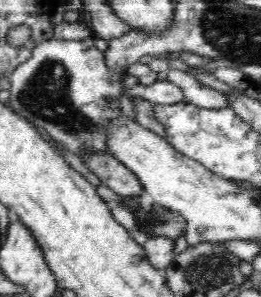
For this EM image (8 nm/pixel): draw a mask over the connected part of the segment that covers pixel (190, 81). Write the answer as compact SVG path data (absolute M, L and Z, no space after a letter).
M169 68L167 80L177 85L184 92L184 99L190 103L216 109L226 107L226 98L220 91L202 84L192 72Z

